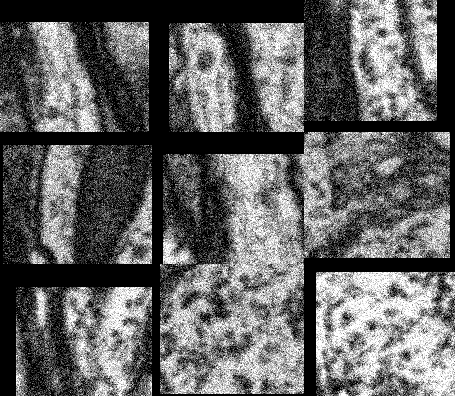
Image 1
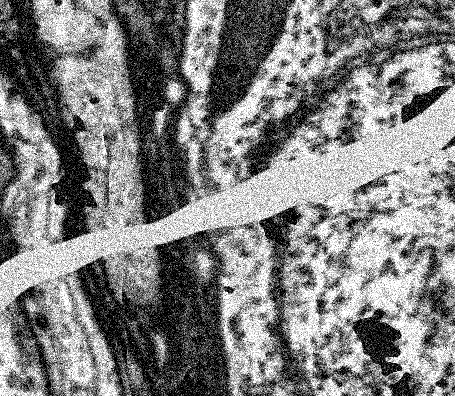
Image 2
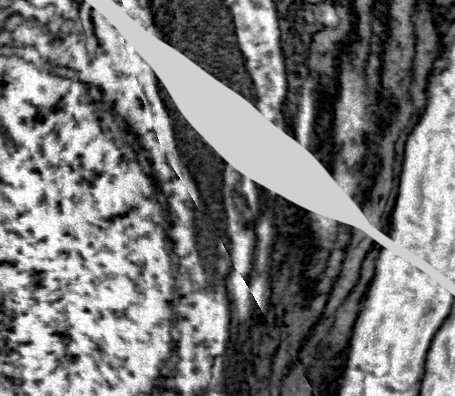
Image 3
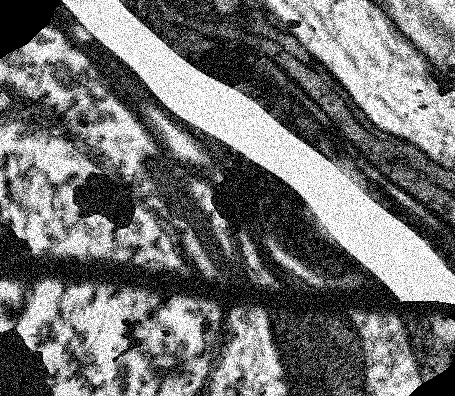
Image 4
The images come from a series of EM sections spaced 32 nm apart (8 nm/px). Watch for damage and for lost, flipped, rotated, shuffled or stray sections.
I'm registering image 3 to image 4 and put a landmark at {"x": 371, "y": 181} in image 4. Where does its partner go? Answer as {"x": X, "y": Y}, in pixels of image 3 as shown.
{"x": 363, "y": 105}

